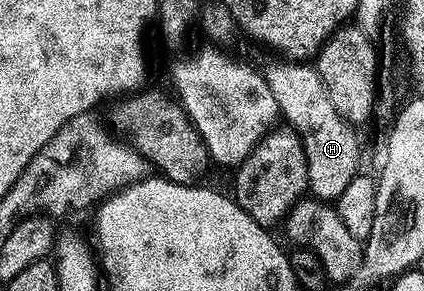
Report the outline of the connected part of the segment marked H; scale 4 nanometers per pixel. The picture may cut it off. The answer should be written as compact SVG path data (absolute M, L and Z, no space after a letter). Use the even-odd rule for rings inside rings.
M306 63L282 64L286 65L274 65L265 70L264 76L278 104L279 114L284 121L286 117L285 124L302 138L309 192L323 203L337 202L344 187L360 173L358 160L362 157L362 149L354 134L357 133L355 126L336 115L336 107L332 107L332 99L328 99L328 91L324 91L317 68Z

